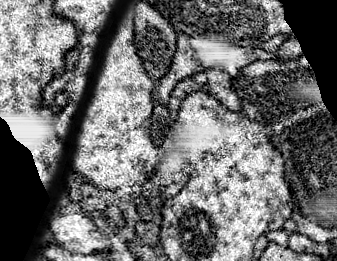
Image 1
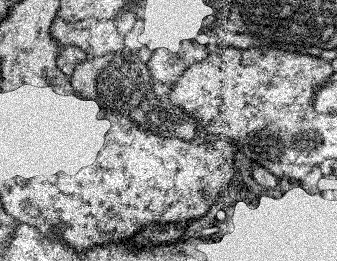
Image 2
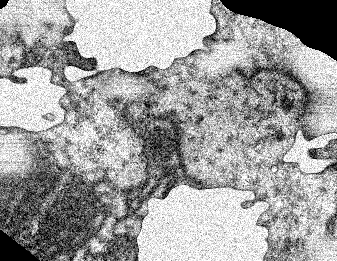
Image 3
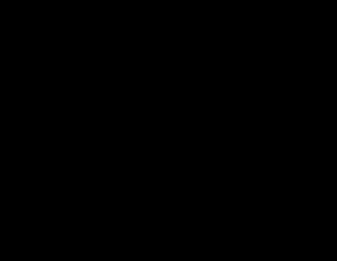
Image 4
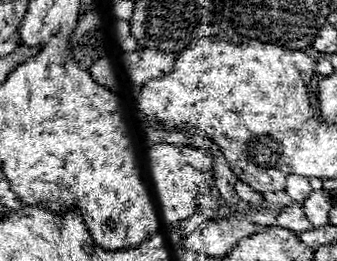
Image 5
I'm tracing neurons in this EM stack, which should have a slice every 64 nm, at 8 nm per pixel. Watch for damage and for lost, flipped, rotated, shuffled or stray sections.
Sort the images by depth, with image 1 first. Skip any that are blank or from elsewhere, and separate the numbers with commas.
1, 3, 5, 2

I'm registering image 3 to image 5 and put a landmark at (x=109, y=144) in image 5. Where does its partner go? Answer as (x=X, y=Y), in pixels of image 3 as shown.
(x=253, y=164)

